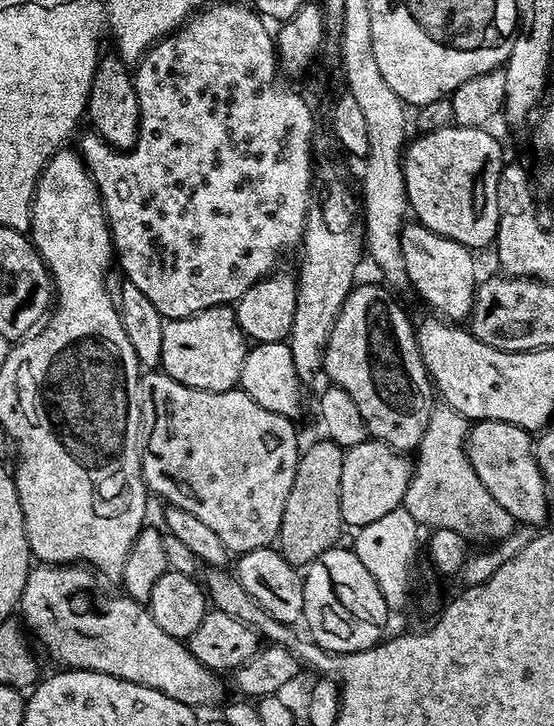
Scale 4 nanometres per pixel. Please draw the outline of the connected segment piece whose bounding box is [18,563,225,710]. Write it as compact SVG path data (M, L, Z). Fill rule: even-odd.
M37 563L29 571L18 605L18 616L31 639L44 647L45 654L56 666L64 670L85 668L98 674L122 678L126 682L150 686L150 690L162 690L166 698L189 704L193 710L200 710L203 704L219 705L225 699L224 684L220 681L223 679L211 668L202 666L185 641L166 634L166 630L162 630L162 626L152 620L152 614L145 605L119 591L107 592L100 588L99 582L97 573L82 564Z

